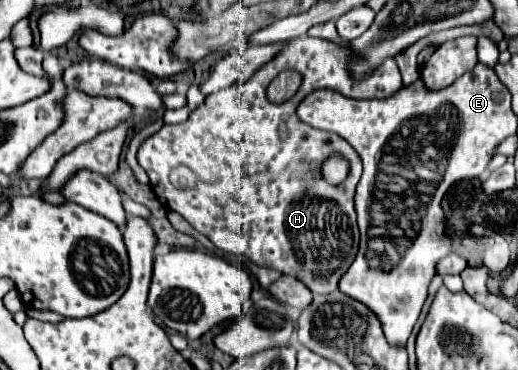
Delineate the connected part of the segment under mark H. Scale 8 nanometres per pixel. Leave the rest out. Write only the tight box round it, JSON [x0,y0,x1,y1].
[138,38,402,294]

